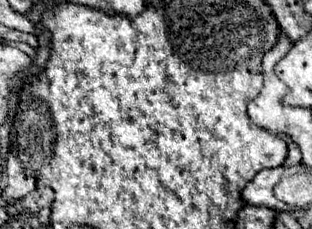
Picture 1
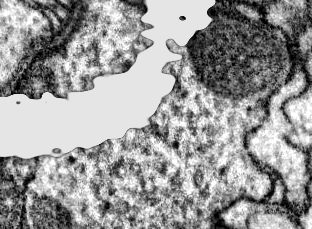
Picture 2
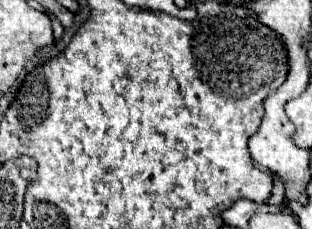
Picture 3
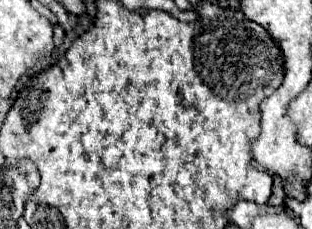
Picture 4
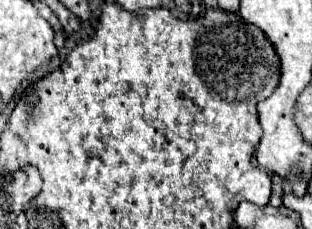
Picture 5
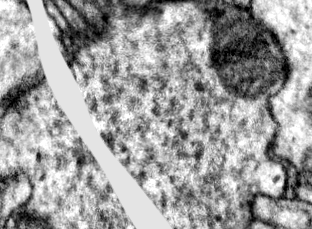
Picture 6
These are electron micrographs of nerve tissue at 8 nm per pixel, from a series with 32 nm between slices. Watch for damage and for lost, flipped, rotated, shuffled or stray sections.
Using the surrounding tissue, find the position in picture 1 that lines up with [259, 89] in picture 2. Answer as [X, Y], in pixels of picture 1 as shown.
[247, 61]

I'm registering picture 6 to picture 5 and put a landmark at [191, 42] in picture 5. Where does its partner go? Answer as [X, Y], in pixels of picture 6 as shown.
[209, 33]

